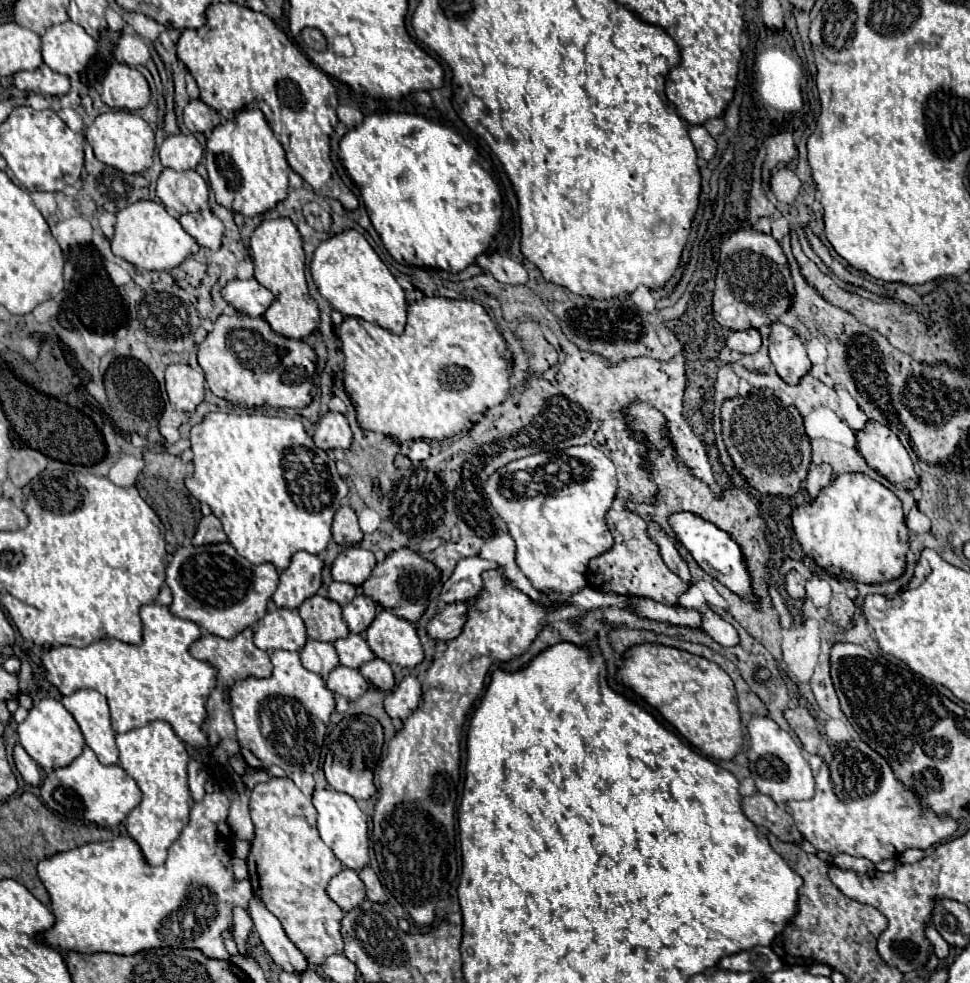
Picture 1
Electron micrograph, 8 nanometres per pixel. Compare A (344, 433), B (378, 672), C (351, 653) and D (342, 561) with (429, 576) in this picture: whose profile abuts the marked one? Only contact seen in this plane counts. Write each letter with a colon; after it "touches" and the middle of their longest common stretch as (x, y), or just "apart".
A: apart
B: apart
C: apart
D: touches (369, 575)

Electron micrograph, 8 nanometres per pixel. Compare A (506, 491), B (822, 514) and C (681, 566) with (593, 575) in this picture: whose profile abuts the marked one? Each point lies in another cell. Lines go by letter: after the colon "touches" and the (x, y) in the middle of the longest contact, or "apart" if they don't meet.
A: touches (605, 551)
B: apart
C: touches (662, 558)

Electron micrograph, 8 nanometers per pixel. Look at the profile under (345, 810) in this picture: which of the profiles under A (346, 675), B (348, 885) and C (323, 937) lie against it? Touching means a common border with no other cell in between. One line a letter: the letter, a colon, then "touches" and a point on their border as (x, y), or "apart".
A: apart
B: touches (351, 869)
C: touches (320, 836)

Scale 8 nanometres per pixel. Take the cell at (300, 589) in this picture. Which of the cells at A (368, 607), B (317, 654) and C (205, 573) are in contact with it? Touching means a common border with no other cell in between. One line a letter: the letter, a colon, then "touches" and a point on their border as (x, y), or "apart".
A: apart
B: apart
C: touches (274, 590)

